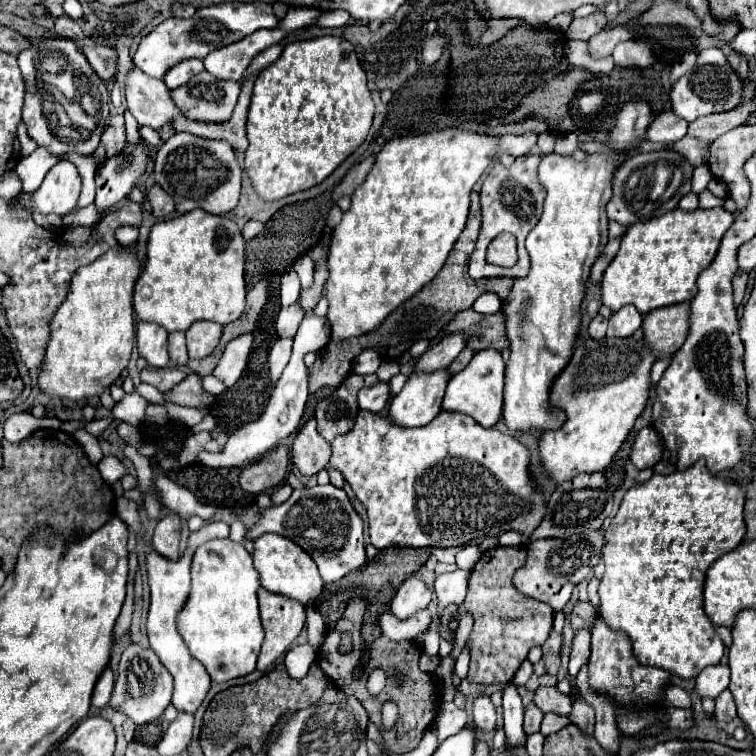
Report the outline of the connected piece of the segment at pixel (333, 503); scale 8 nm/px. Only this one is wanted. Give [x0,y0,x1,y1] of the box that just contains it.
[249,484,367,582]

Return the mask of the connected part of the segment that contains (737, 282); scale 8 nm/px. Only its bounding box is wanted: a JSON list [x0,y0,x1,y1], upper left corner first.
[733,272,747,306]

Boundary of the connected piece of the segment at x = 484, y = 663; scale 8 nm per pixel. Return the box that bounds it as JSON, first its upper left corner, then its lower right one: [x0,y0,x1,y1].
[447,546,553,684]

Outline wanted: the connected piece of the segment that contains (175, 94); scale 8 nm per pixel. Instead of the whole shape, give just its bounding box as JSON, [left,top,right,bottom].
[171,72,239,122]

